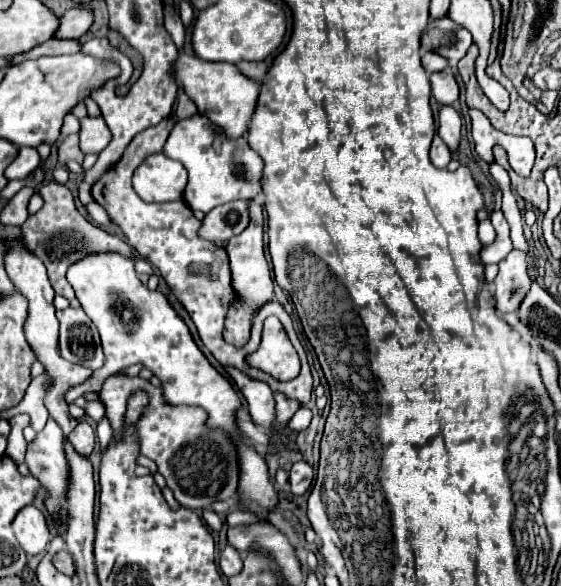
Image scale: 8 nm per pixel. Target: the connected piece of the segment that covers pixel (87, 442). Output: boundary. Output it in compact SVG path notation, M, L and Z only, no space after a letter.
M79 420L75 430L71 432L69 440L79 454L89 456L91 450L93 450L93 444L95 444L95 430L91 428L91 424L87 420Z

